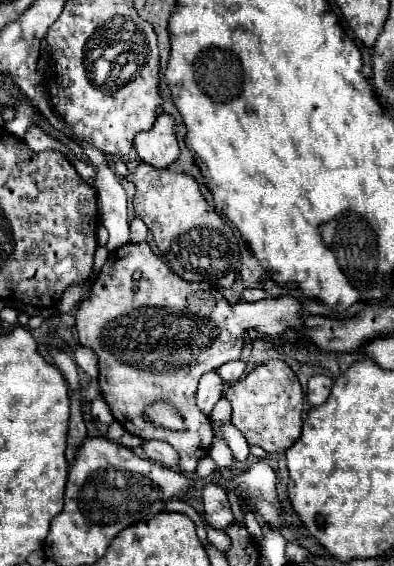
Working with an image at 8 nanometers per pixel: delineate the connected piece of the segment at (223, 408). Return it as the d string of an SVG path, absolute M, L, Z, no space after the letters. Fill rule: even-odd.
M222 398L216 406L214 406L214 410L212 410L212 414L210 414L210 418L214 418L214 420L230 420L230 412L232 412L232 408L230 408L230 402L226 400L226 398Z

